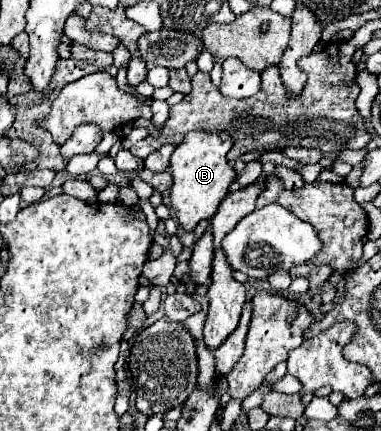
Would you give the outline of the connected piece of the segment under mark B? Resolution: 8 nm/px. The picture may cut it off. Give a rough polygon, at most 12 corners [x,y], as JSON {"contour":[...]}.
{"contour":[[191,131],[171,155],[171,207],[193,231],[237,179],[229,133]]}

